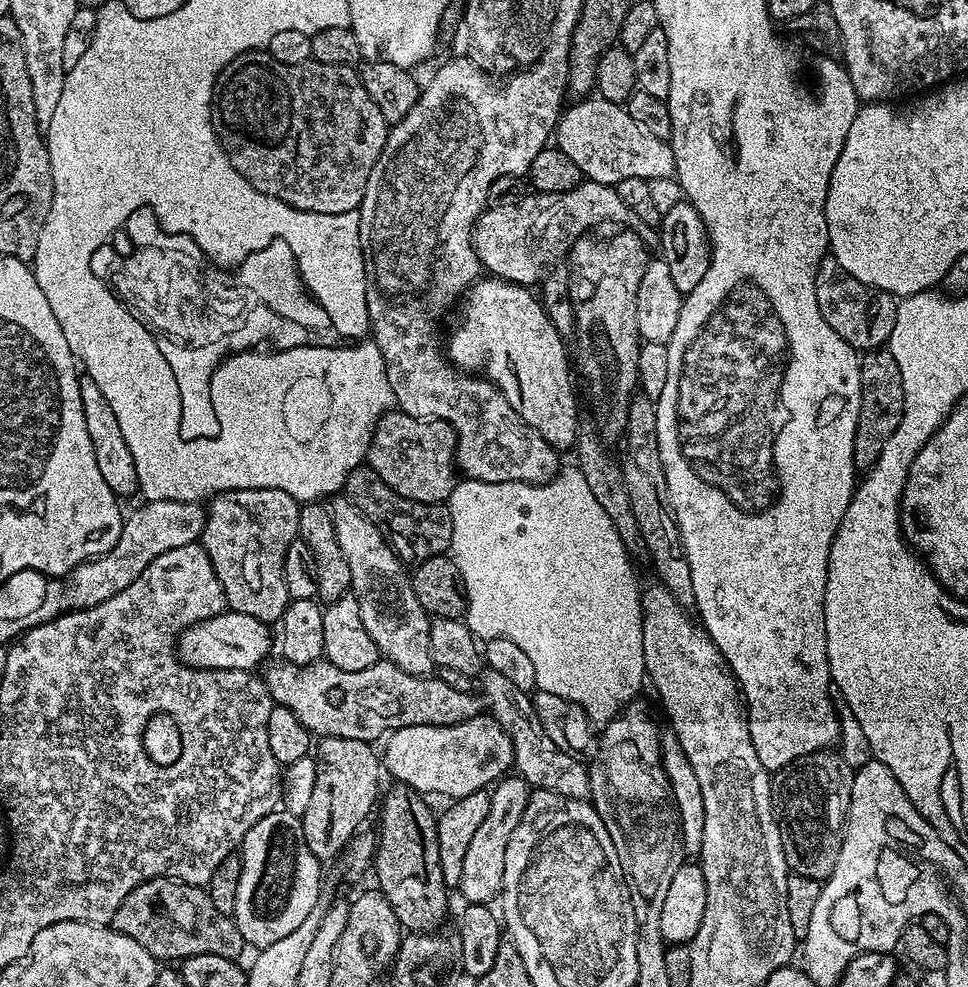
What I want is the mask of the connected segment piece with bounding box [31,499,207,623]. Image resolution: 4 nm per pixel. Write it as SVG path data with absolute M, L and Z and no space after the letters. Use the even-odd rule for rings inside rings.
M160 499L145 501L141 505L125 517L122 534L107 554L85 560L65 577L53 577L47 581L44 599L31 618L33 623L44 623L67 612L93 608L126 590L142 570L166 550L199 541L207 516L205 507L199 501Z

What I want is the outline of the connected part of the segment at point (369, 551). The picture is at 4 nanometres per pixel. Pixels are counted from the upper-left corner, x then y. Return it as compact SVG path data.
M338 499L330 508L335 536L342 546L342 554L348 559L352 579L350 595L358 602L358 610L362 610L362 626L366 626L366 634L374 638L374 646L378 646L381 657L406 670L406 674L429 675L434 668L430 654L432 620L418 602L418 594L414 594L412 578L404 561L389 546L378 526L374 526L347 499Z

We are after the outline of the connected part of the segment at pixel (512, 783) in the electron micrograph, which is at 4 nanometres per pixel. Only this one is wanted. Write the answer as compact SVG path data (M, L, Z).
M508 774L496 781L490 792L490 814L482 826L474 833L470 850L466 850L466 862L462 862L462 878L458 891L469 904L491 905L492 899L499 897L504 890L504 871L506 870L506 846L510 846L510 834L528 808L530 787L523 777Z

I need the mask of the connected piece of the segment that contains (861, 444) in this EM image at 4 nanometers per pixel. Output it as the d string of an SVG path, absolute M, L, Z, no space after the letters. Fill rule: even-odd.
M886 350L865 351L860 362L860 409L854 434L854 462L857 469L871 468L882 446L890 439L890 434L898 430L898 422L902 422L903 405L902 370L898 370L894 354Z

